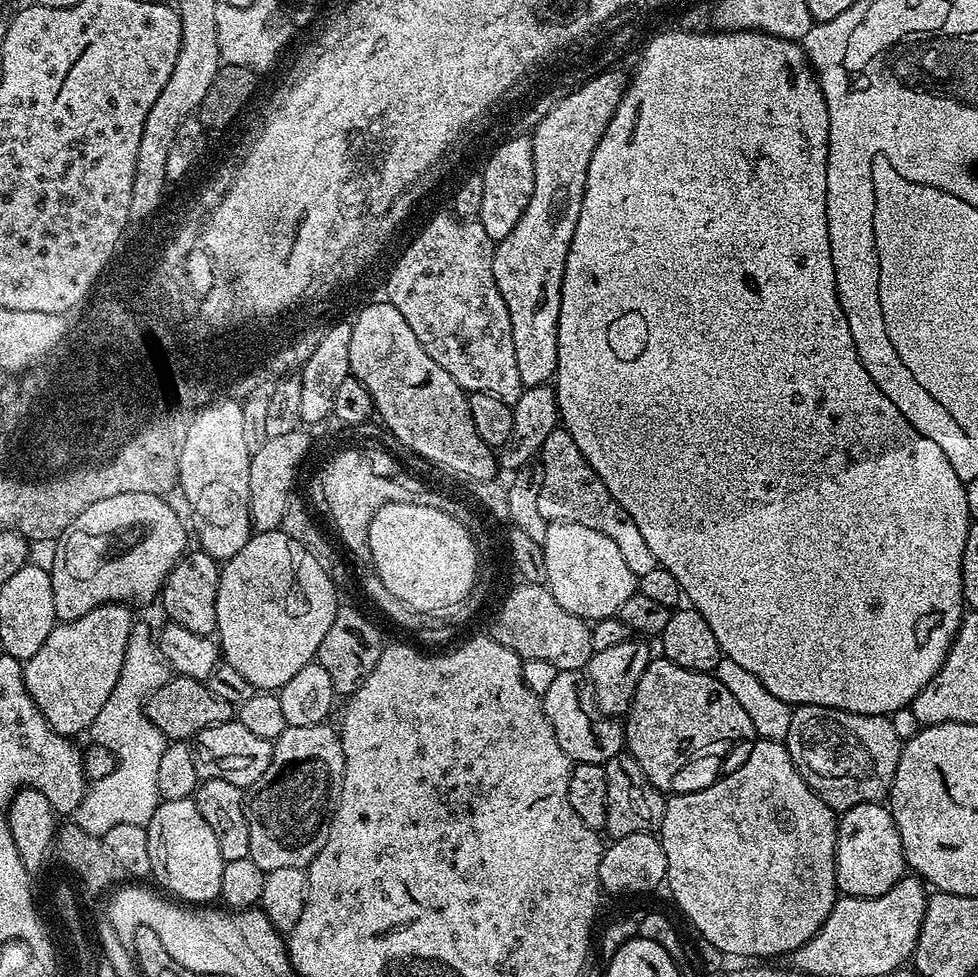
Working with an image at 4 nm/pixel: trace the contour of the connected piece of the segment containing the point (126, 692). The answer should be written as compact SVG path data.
M137 623L128 639L122 674L118 674L118 682L110 698L106 698L106 706L98 710L98 718L94 718L90 729L92 740L110 750L116 765L112 773L101 780L91 781L82 802L76 807L74 822L82 826L86 834L102 838L106 830L122 826L122 822L146 826L150 818L154 818L154 810L162 802L158 794L158 762L169 741L162 730L150 722L144 713L144 706L148 703L148 696L161 688L169 678L168 662L160 651L157 637L146 625Z

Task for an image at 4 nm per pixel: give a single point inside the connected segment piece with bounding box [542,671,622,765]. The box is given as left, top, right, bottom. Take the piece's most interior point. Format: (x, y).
(585, 739)

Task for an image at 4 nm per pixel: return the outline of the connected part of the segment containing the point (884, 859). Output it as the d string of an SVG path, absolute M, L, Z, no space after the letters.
M883 803L859 804L839 817L836 826L836 887L843 895L881 896L905 874L902 838L891 811Z

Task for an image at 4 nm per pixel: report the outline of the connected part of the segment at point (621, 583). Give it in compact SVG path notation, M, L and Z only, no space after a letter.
M553 520L543 542L546 554L547 587L562 610L570 610L578 618L595 622L617 615L626 602L638 591L638 577L626 566L618 545L606 534L578 526L578 522Z

